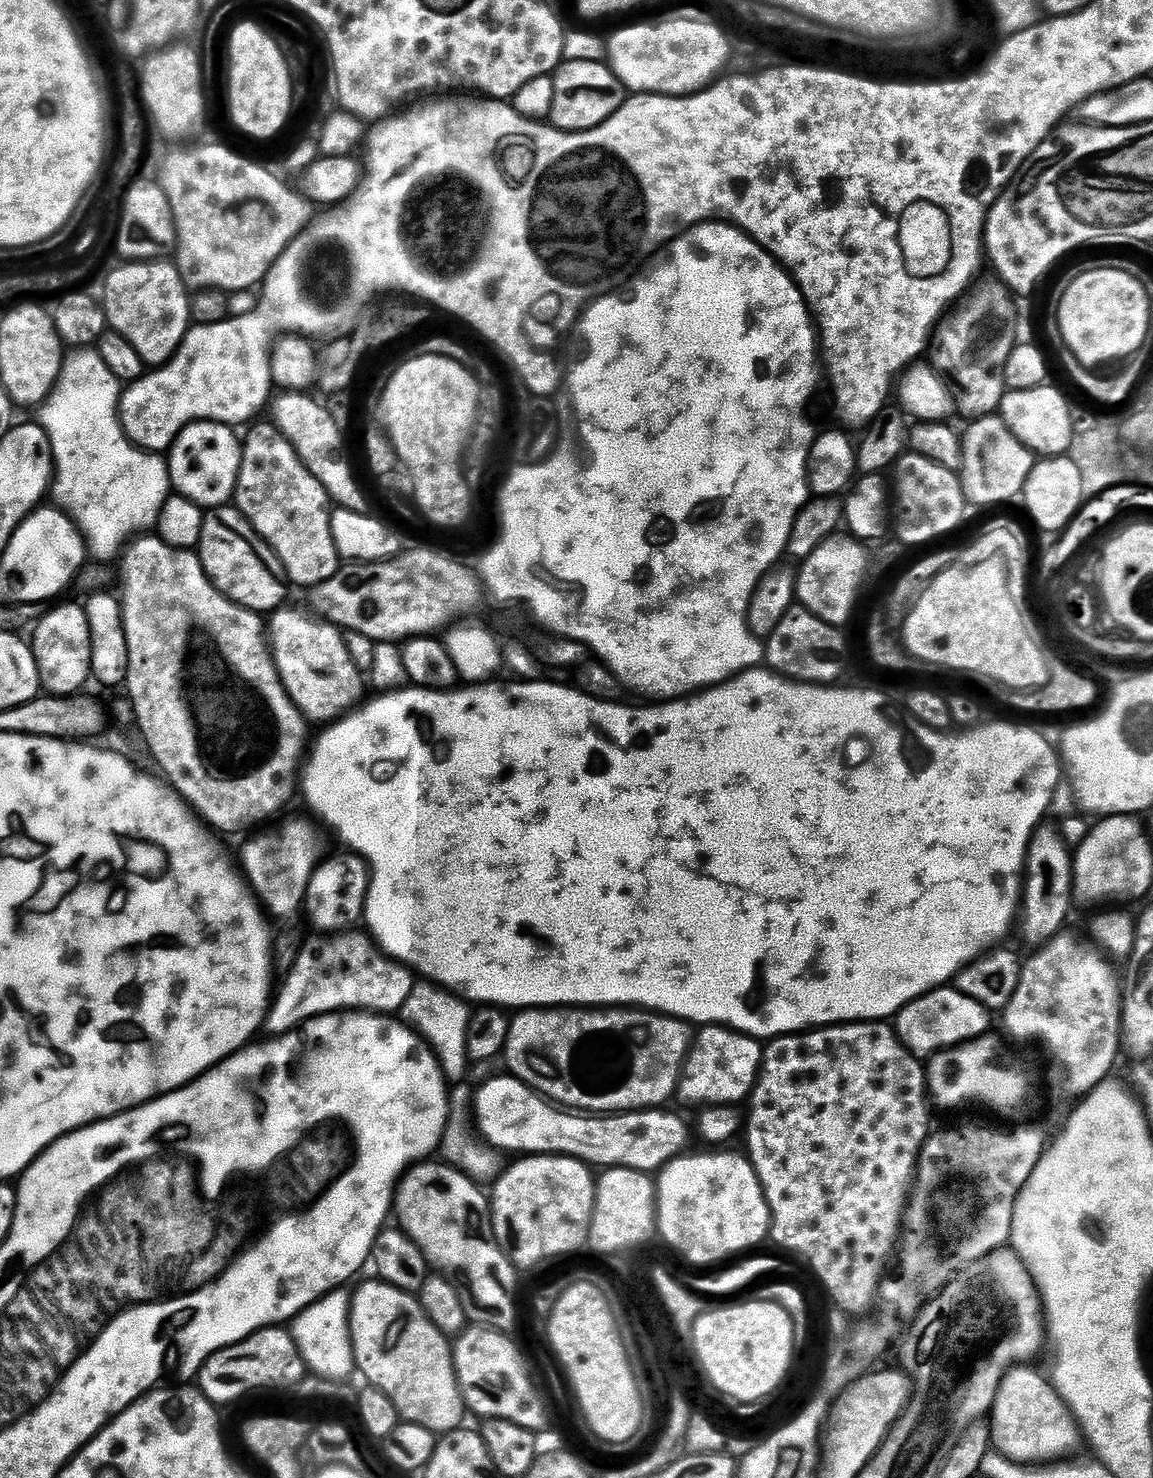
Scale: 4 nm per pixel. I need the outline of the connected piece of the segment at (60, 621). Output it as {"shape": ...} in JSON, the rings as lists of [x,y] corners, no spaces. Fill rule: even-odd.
{"shape":[[[57,603],[53,612],[48,612],[36,628],[34,651],[40,665],[41,677],[53,693],[76,694],[92,676],[92,635],[87,611],[76,604]]]}

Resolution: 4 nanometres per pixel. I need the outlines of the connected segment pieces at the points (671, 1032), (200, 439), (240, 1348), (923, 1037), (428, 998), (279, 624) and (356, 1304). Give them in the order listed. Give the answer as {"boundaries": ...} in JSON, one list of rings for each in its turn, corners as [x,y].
{"boundaries":[[[[520,1010],[511,1017],[512,1025],[508,1041],[502,1053],[508,1059],[507,1071],[517,1080],[532,1085],[541,1096],[560,1106],[572,1110],[583,1110],[588,1114],[623,1114],[641,1110],[656,1110],[673,1095],[677,1095],[680,1086],[680,1073],[684,1070],[684,1062],[688,1059],[688,1051],[692,1049],[694,1028],[687,1020],[678,1020],[674,1016],[665,1016],[647,1010]]],[[[210,420],[187,424],[167,453],[173,489],[205,510],[227,505],[236,495],[242,462],[242,440],[232,432],[235,431],[229,425]]],[[[284,1326],[261,1328],[242,1342],[230,1345],[216,1352],[206,1361],[198,1377],[199,1391],[217,1406],[232,1404],[243,1398],[247,1392],[259,1388],[272,1388],[275,1384],[287,1386],[288,1383],[306,1375],[306,1365],[291,1331]]],[[[941,986],[900,1009],[894,1017],[894,1027],[910,1051],[921,1058],[932,1058],[985,1035],[989,1031],[988,1016],[989,1009],[974,1002],[974,998],[966,998],[966,994],[957,992],[955,987]]],[[[420,982],[413,987],[410,998],[406,998],[406,1002],[400,1007],[398,1013],[399,1019],[407,1024],[436,1055],[436,1060],[440,1064],[440,1068],[444,1071],[444,1078],[449,1082],[460,1080],[467,1074],[470,1069],[470,1061],[468,1058],[468,1027],[472,1025],[473,1013],[468,1012],[469,1005],[463,999],[457,998],[451,992],[441,990],[437,985],[431,982]]],[[[288,607],[277,608],[266,624],[272,660],[276,663],[280,680],[289,698],[309,721],[335,721],[361,703],[365,677],[351,660],[344,632],[337,625],[319,615],[307,616]]],[[[373,1278],[369,1284],[351,1293],[351,1329],[353,1356],[359,1375],[365,1376],[367,1383],[390,1400],[401,1421],[417,1424],[435,1434],[457,1431],[466,1417],[464,1399],[460,1393],[460,1383],[452,1365],[452,1344],[449,1337],[440,1332],[419,1299],[411,1292],[403,1292],[390,1283]]]]}

